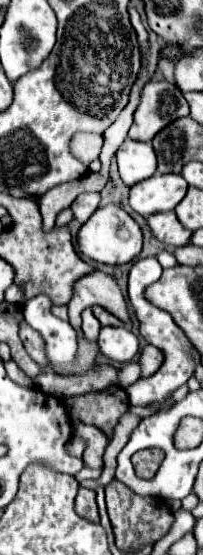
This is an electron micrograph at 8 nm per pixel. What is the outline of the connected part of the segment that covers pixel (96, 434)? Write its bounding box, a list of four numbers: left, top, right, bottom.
[71,422,109,468]

